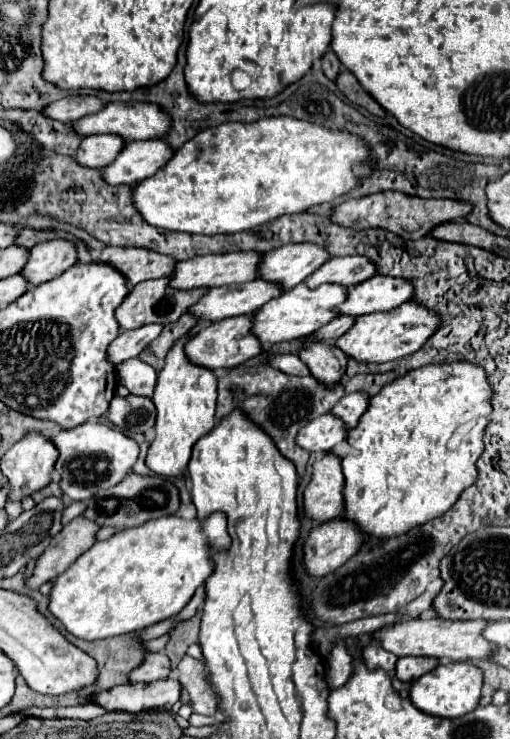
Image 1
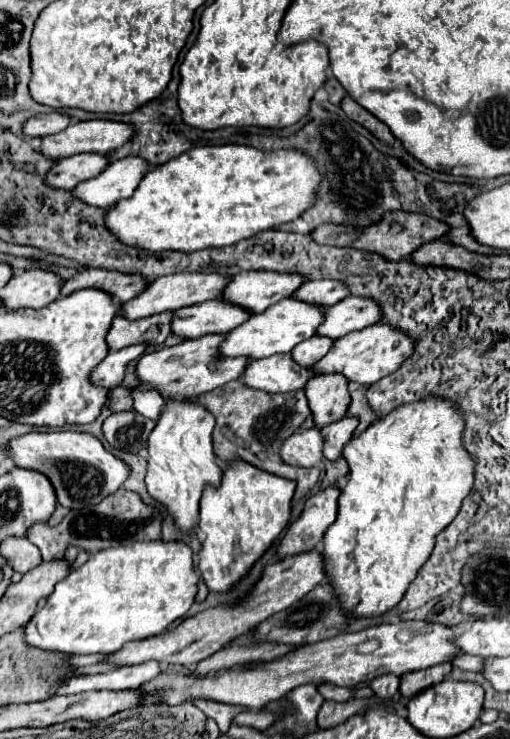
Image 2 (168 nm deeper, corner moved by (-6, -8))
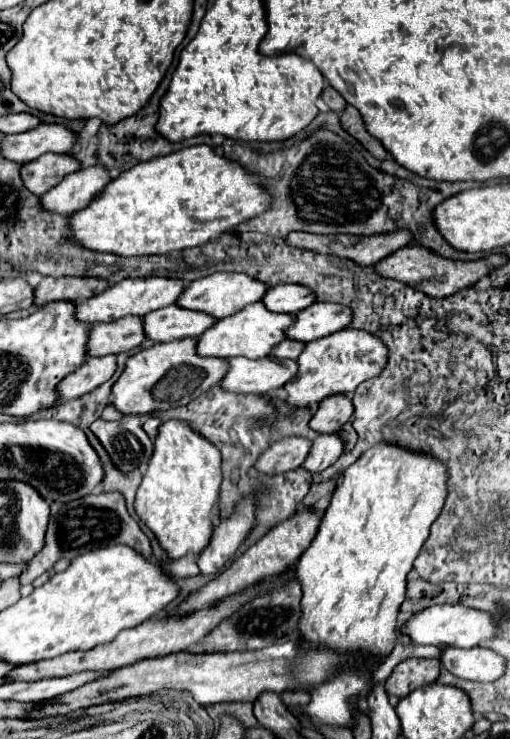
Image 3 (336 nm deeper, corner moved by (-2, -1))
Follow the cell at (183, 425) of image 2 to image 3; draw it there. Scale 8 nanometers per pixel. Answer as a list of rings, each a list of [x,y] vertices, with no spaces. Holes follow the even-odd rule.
[[[165,421],[155,439],[155,451],[137,491],[135,511],[155,533],[159,545],[175,561],[187,553],[199,555],[213,535],[213,511],[219,503],[221,455],[185,421]]]

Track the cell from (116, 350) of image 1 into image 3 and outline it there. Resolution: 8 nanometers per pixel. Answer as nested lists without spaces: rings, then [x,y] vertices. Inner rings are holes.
[[[105,355],[105,357],[87,357],[81,367],[77,367],[71,375],[67,375],[59,387],[57,387],[57,401],[71,401],[77,399],[107,379],[115,373],[115,355]]]

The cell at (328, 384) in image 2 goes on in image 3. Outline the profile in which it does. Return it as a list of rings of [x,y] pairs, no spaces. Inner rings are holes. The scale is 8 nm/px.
[[[333,395],[319,405],[317,413],[313,415],[309,427],[317,433],[339,433],[345,423],[353,419],[353,403],[345,395]]]

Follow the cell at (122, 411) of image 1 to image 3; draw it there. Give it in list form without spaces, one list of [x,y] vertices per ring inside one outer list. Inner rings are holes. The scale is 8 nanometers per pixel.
[[[125,415],[119,421],[97,419],[89,429],[121,473],[127,475],[133,469],[147,467],[147,461],[153,455],[153,441],[143,431],[139,415]]]

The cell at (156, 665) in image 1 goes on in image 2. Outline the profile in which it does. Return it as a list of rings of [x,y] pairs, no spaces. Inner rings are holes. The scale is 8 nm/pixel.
[[[143,662],[139,666],[125,666],[115,672],[97,674],[97,676],[79,676],[67,680],[59,686],[59,694],[79,694],[85,690],[125,690],[125,688],[139,688],[161,674],[159,662]]]

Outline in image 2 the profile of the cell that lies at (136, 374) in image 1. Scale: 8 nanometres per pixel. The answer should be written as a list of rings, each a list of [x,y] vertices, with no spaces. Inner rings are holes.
[[[133,386],[131,388],[131,396],[133,396],[133,402],[135,402],[135,410],[151,420],[157,420],[159,414],[161,414],[161,408],[165,404],[163,396],[159,394],[159,390],[147,390],[143,386]]]

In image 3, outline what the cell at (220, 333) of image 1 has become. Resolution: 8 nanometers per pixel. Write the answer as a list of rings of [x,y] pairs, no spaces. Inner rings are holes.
[[[181,339],[181,341],[169,341],[169,343],[155,343],[149,349],[143,349],[135,355],[131,355],[125,363],[125,369],[117,383],[111,389],[111,403],[121,415],[149,415],[155,411],[167,411],[171,407],[187,405],[191,399],[197,399],[201,393],[205,393],[209,387],[217,385],[223,375],[227,373],[227,361],[225,359],[211,359],[211,357],[199,357],[195,353],[195,341],[197,339]]]

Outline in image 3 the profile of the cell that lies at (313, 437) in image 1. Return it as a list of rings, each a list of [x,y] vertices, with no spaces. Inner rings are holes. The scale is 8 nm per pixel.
[[[303,437],[281,439],[281,441],[273,443],[271,447],[267,447],[263,451],[263,455],[259,455],[255,469],[261,473],[267,473],[267,475],[287,473],[291,469],[297,469],[303,463],[309,449],[311,449],[311,441],[307,441]]]

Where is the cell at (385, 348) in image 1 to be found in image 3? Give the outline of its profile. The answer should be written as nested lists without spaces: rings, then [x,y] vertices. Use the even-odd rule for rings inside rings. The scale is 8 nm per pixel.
[[[343,329],[335,335],[327,335],[317,341],[305,343],[303,353],[297,357],[299,371],[295,379],[285,385],[287,403],[293,409],[305,409],[319,405],[331,395],[351,395],[359,383],[377,377],[387,363],[387,347],[367,331]]]

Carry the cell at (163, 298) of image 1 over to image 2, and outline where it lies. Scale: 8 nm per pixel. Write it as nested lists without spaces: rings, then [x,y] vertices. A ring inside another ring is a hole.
[[[171,310],[171,314],[155,314],[151,318],[139,318],[139,322],[127,322],[127,318],[119,318],[119,314],[117,314],[111,324],[111,330],[107,334],[107,344],[111,350],[121,350],[125,346],[139,344],[139,342],[163,344],[165,338],[171,334],[171,318],[173,318],[173,310]]]

